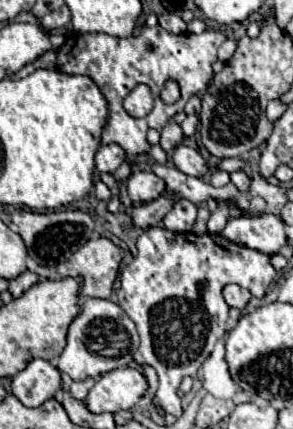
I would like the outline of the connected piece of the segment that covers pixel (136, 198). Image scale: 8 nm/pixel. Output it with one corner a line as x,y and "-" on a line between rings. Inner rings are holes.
137,171
129,175
127,193
135,205
157,199
163,193
163,181
149,171

